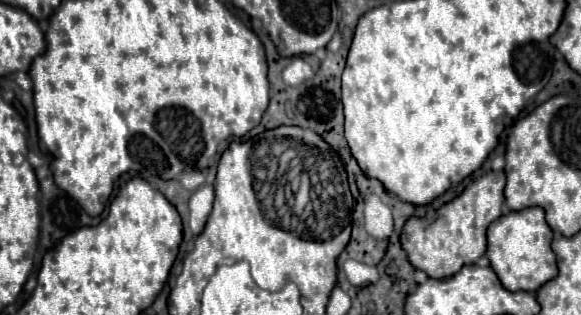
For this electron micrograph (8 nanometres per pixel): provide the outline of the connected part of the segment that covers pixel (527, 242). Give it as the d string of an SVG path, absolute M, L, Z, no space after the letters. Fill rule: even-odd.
M525 208L523 212L507 212L487 230L487 258L509 292L537 292L545 282L557 276L557 260L551 250L553 232L545 222L541 208Z

